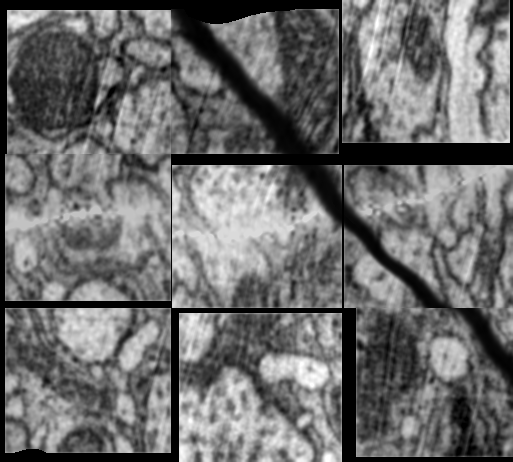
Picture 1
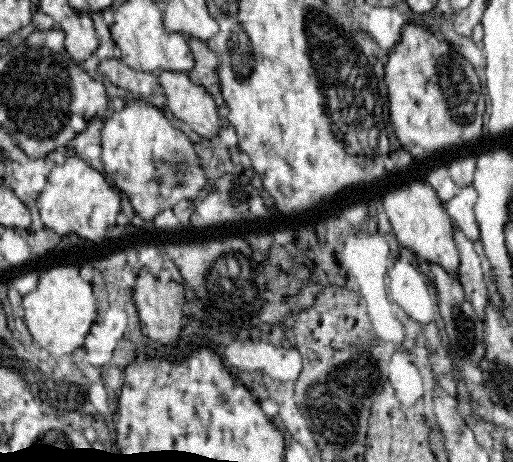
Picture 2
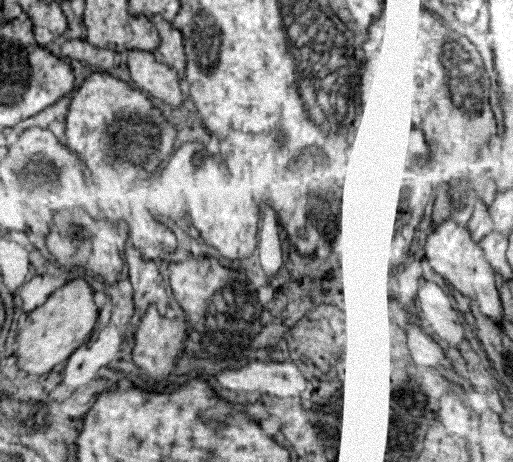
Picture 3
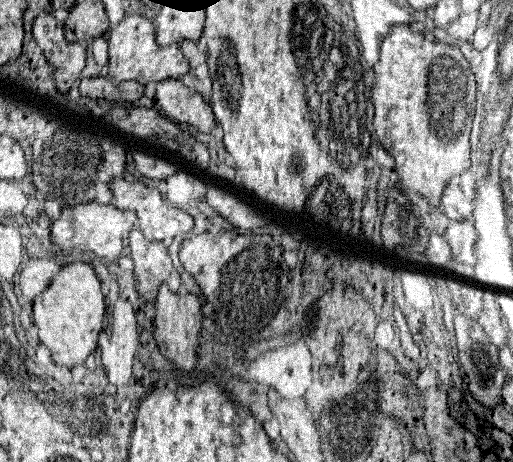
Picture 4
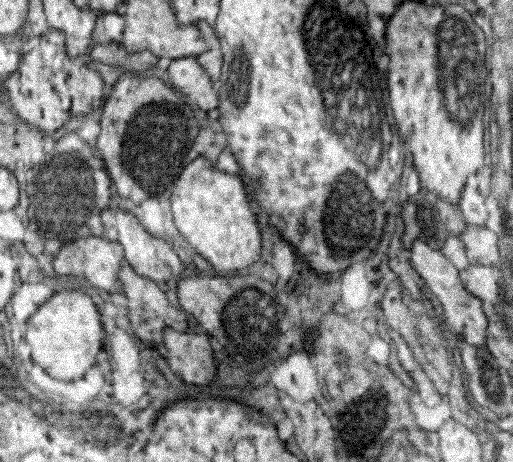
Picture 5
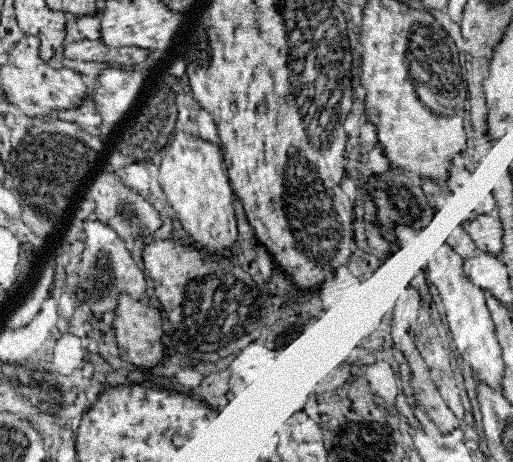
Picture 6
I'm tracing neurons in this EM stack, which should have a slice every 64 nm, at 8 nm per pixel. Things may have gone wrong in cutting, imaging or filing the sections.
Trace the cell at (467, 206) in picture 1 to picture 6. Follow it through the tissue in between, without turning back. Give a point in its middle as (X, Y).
(486, 231)

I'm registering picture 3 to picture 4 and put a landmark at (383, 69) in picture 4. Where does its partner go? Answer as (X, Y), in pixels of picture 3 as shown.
(373, 52)

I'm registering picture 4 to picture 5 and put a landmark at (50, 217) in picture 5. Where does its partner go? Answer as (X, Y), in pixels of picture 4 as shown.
(50, 183)

